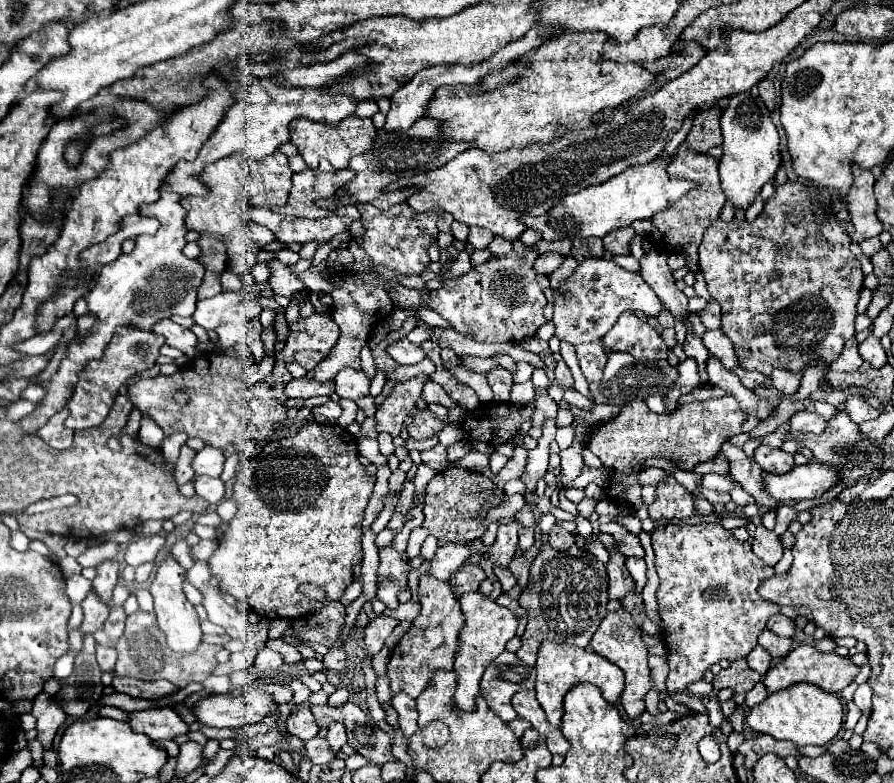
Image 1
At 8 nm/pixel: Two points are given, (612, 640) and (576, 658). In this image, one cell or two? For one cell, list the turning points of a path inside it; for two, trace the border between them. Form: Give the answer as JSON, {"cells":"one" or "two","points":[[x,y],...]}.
{"cells":"two","points":[[589,648],[623,670],[624,689],[620,700]]}

